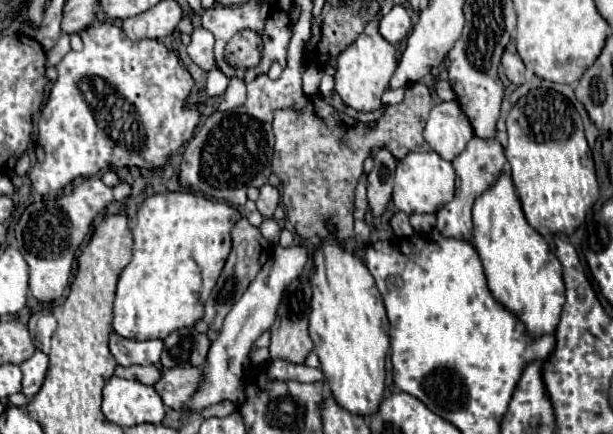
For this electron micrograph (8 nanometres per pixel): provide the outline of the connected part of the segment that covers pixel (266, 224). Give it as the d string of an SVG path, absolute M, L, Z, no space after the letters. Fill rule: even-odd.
M265 219L263 223L261 223L261 235L269 241L269 243L273 243L273 245L277 245L279 243L279 233L281 233L281 225L275 221L275 219Z

